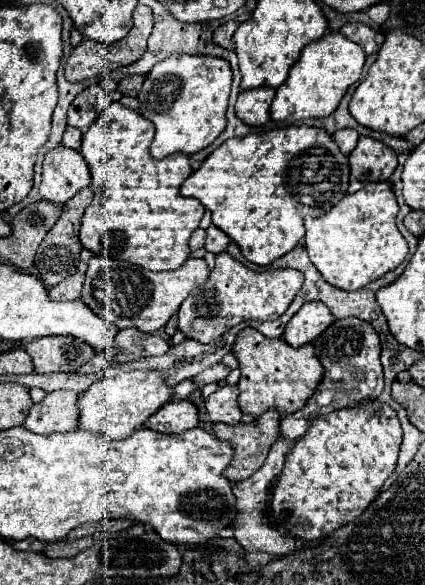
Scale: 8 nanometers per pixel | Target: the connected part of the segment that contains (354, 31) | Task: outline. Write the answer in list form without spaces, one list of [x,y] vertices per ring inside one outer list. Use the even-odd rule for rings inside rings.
[[[354,22],[354,24],[346,24],[340,28],[340,34],[344,34],[346,38],[350,38],[352,42],[358,42],[366,54],[374,54],[378,52],[378,44],[374,40],[374,30],[362,22]]]

